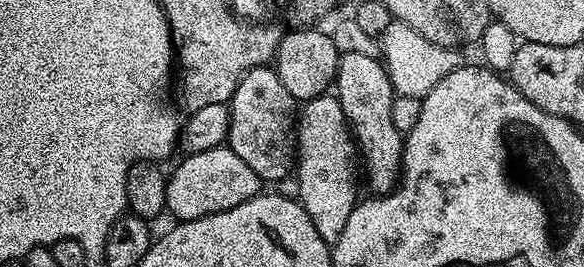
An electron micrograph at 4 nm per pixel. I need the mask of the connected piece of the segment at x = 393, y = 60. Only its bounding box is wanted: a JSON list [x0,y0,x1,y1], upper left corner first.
[379,20,463,99]

